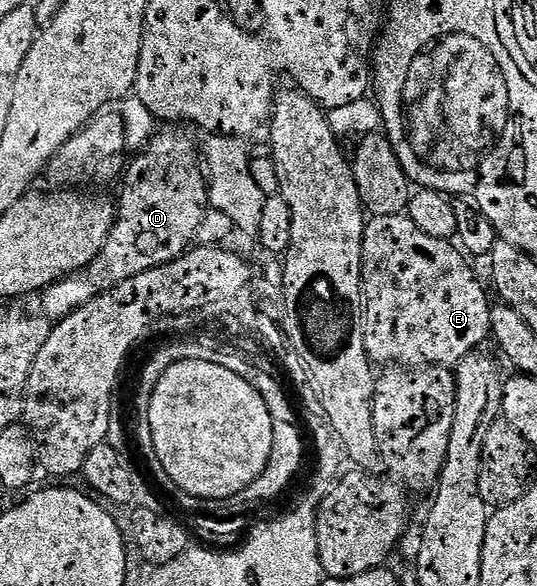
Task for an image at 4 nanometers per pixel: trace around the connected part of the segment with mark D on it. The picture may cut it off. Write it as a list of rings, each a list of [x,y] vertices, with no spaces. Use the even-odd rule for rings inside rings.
[[[159,132],[134,157],[135,159],[130,159],[122,179],[123,195],[117,198],[115,226],[99,255],[79,273],[72,274],[42,291],[42,313],[48,319],[68,318],[75,310],[94,301],[100,294],[106,294],[107,291],[125,284],[125,280],[133,280],[133,276],[141,276],[141,272],[149,272],[158,266],[176,262],[196,245],[199,229],[209,209],[209,182],[201,165],[201,150],[197,142],[183,134]]]

